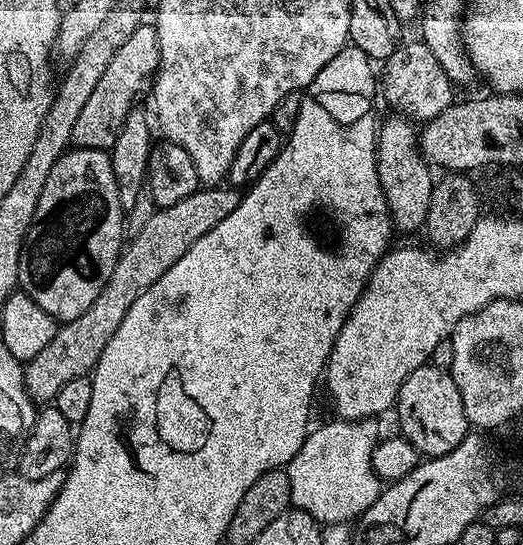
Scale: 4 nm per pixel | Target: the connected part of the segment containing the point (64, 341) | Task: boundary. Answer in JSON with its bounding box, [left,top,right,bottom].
[24,186,242,402]

